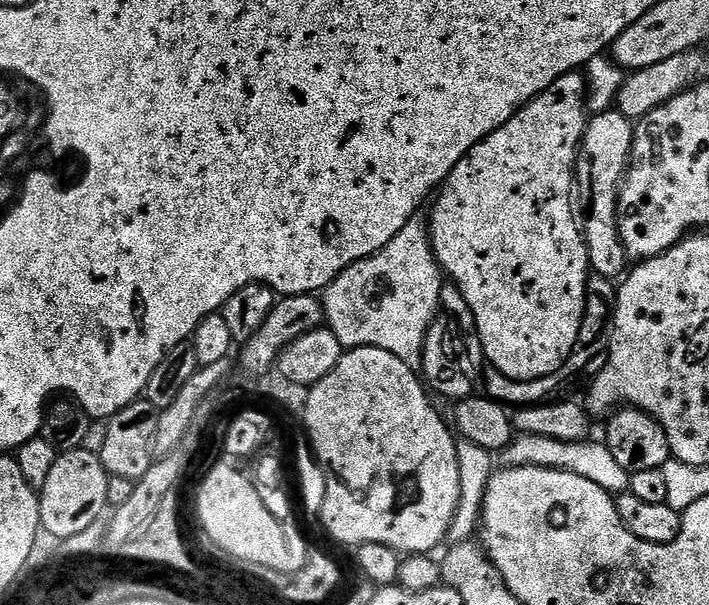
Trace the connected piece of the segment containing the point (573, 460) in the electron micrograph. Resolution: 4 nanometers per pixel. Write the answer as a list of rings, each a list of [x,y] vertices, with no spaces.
[[[520,434],[498,453],[498,460],[506,468],[538,466],[550,470],[566,470],[570,474],[578,474],[578,478],[586,478],[594,482],[594,486],[602,486],[602,490],[613,494],[628,491],[630,474],[622,470],[622,465],[615,460],[614,454],[610,454],[607,444],[599,439],[596,440],[589,438],[582,442],[558,442],[558,438]]]

